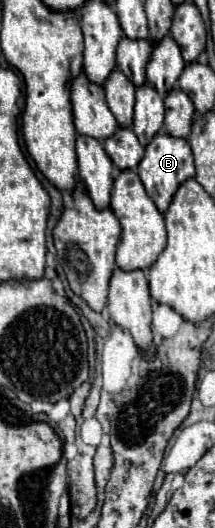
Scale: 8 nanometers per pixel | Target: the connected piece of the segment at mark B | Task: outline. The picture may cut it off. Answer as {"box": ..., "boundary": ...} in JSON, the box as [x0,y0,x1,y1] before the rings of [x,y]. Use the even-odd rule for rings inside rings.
{"box":[138,133,194,213],"boundary":[[[156,133],[144,149],[144,157],[138,163],[138,175],[140,175],[140,181],[146,187],[148,195],[156,203],[156,207],[164,213],[166,207],[170,205],[170,199],[176,193],[178,185],[184,183],[186,179],[194,177],[194,159],[192,159],[188,141],[182,137],[172,137],[168,133]]]}

